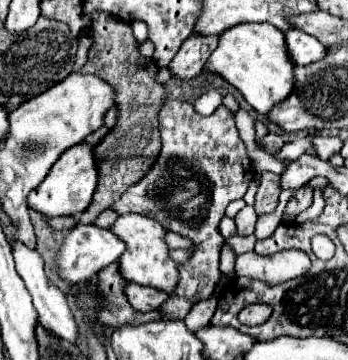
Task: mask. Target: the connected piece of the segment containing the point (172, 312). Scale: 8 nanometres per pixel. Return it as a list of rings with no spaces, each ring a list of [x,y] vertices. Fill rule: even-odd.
[[[166,100],[160,110],[162,150],[152,170],[112,206],[118,214],[146,214],[162,222],[166,230],[188,236],[196,242],[192,258],[180,264],[180,284],[168,302],[156,312],[164,320],[184,320],[194,304],[212,296],[220,278],[218,256],[224,238],[218,230],[226,206],[246,194],[248,182],[254,178],[252,160],[246,154],[246,144],[234,122],[234,114],[220,106],[212,116],[200,116],[190,102]],[[196,160],[202,174],[196,174]]]

